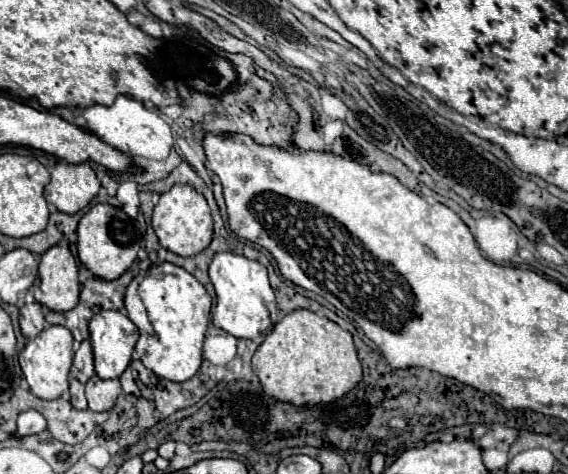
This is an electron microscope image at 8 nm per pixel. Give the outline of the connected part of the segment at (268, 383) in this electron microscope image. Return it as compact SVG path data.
M307 309L291 311L267 333L253 355L253 367L267 395L297 407L337 401L361 381L361 361L351 333Z

